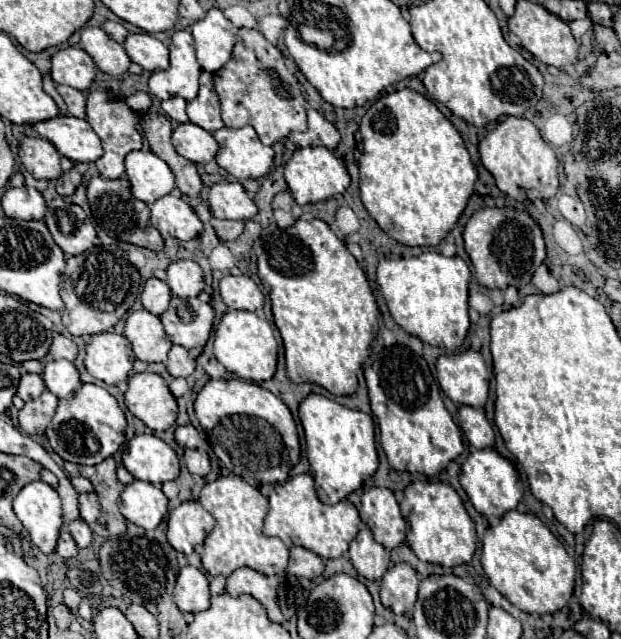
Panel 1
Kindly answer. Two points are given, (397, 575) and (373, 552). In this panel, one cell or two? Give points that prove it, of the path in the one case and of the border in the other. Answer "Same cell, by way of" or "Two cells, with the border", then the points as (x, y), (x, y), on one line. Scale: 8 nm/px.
Two cells, with the border (380, 584), (382, 583), (383, 577), (386, 575), (386, 572), (389, 570), (389, 567), (391, 565)

